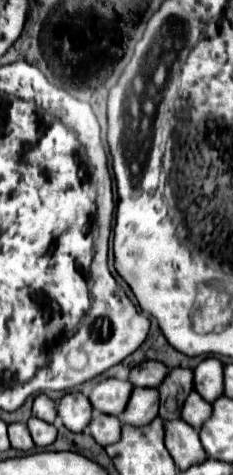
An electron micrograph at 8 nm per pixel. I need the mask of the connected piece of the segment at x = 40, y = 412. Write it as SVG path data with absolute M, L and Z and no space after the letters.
M38 394L38 396L34 398L34 410L32 410L32 414L34 414L36 418L52 424L54 418L56 418L56 406L54 406L54 402L52 402L46 394Z

